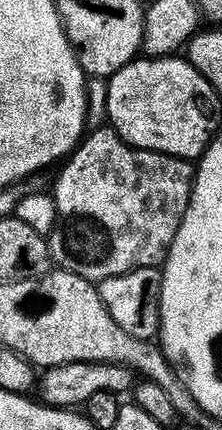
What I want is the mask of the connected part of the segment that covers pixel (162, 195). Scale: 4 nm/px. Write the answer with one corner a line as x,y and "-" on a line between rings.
93,130
93,135
89,134
63,164
64,172
56,179
54,200
67,227
53,228
47,238
49,258
59,268
93,281
106,275
119,275
121,271
130,271
134,267
163,264
168,246
174,241
188,210
194,182
194,167
189,160
129,147
115,131
102,130

